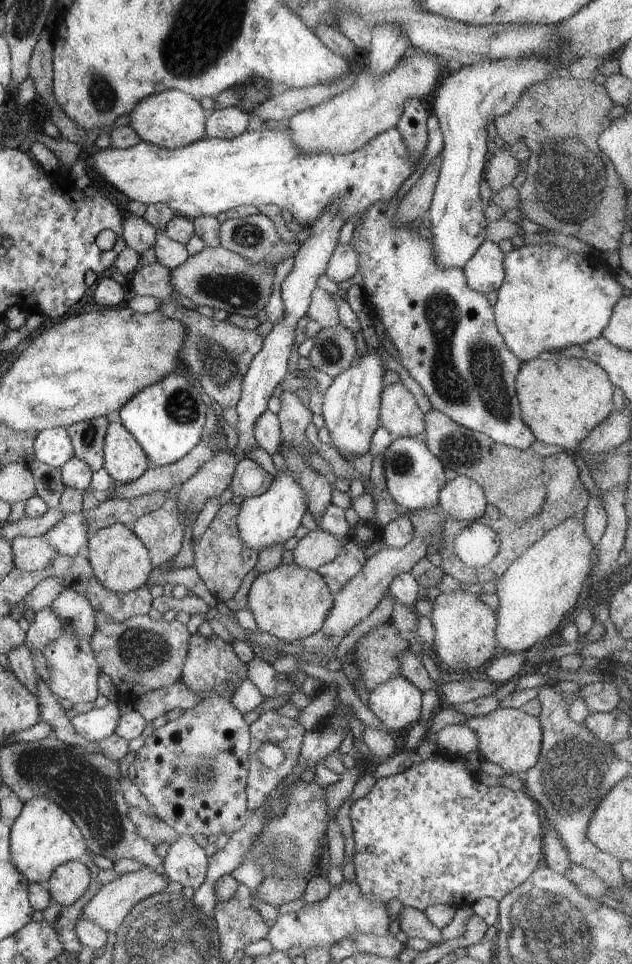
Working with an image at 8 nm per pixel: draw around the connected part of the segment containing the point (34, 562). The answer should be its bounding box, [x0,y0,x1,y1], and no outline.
[12,536,57,572]

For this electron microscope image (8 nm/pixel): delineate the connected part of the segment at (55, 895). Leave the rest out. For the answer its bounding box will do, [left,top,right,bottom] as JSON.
[45,861,92,906]

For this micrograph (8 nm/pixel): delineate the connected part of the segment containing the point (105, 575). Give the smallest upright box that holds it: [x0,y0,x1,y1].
[87,523,154,593]

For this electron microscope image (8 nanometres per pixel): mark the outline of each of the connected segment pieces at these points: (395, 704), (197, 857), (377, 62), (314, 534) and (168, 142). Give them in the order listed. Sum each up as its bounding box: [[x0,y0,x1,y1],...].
[[368,675,423,730],[163,835,209,889],[367,24,409,77],[293,529,341,571],[130,89,208,149]]

